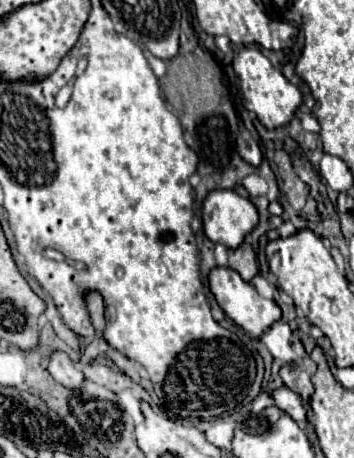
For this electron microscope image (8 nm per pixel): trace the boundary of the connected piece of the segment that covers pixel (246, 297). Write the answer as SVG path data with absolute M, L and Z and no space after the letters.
M216 266L216 268L212 268L208 280L210 280L210 290L212 290L216 302L220 304L220 308L228 314L228 318L232 318L238 326L242 326L242 328L244 328L246 332L250 332L254 338L260 338L266 328L270 328L276 320L280 320L280 314L282 314L282 312L280 312L280 306L278 306L274 300L262 298L262 296L256 292L256 288L254 288L250 282L242 280L242 278L238 276L238 272L234 272L232 268Z

